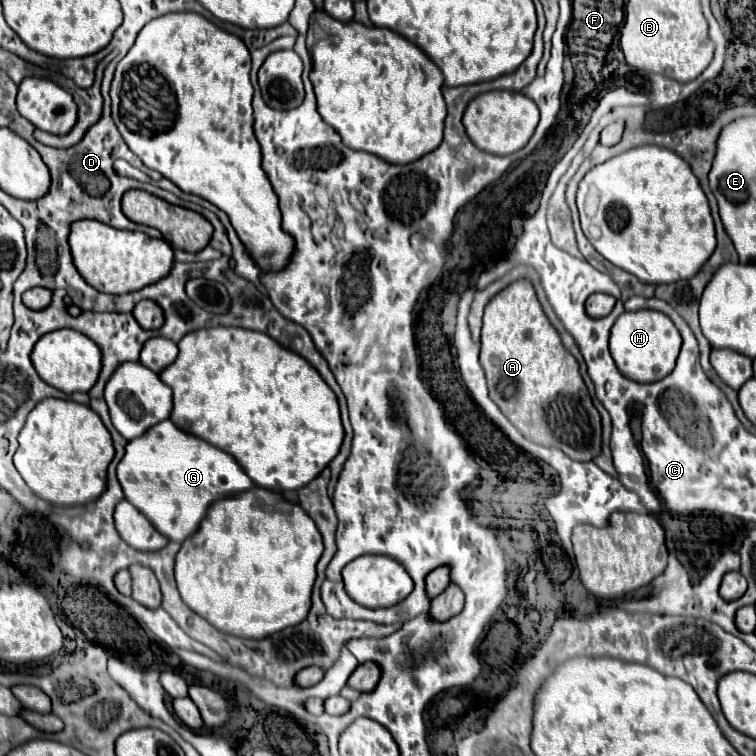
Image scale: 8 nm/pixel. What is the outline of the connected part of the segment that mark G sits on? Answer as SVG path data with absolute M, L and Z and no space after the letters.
M170 419L160 421L142 437L128 441L126 453L118 463L118 481L126 501L130 501L156 531L176 543L182 543L198 529L210 503L254 487L254 481L246 477L230 453L178 429Z

